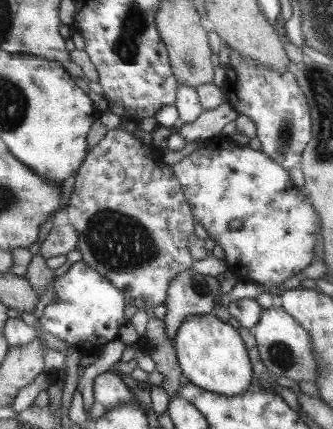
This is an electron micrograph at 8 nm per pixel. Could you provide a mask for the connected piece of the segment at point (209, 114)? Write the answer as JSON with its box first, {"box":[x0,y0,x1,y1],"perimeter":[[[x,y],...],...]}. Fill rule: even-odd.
{"box":[175,101,238,142],"perimeter":[[[225,101],[212,111],[204,110],[190,123],[179,124],[175,132],[182,135],[187,142],[214,139],[215,136],[222,135],[224,125],[234,121],[238,116],[236,109]]]}

